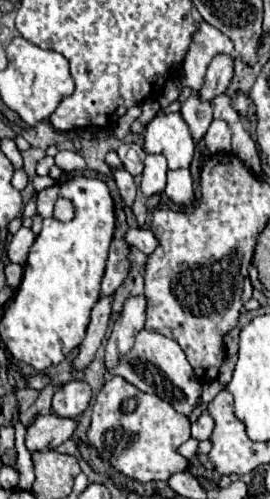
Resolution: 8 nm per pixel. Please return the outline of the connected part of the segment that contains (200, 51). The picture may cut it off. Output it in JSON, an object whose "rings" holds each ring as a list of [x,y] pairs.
{"rings":[[[201,21],[199,31],[193,35],[189,53],[181,69],[181,83],[191,87],[193,91],[199,91],[211,59],[217,53],[231,53],[231,51],[233,51],[233,41],[213,25]]]}

